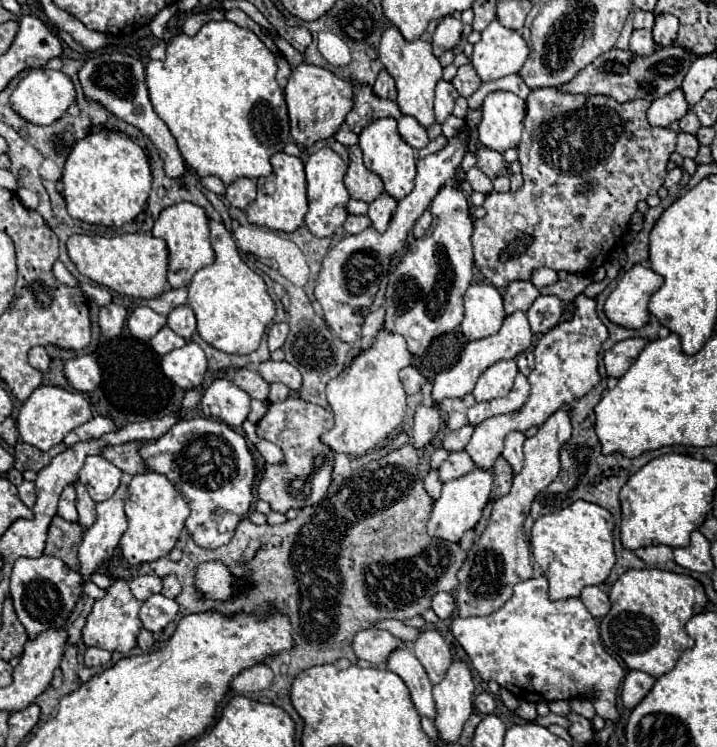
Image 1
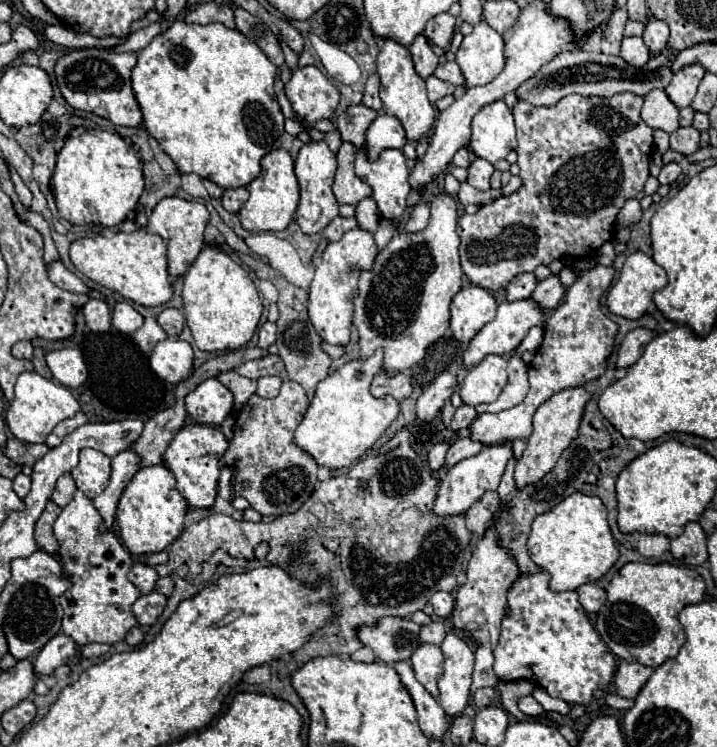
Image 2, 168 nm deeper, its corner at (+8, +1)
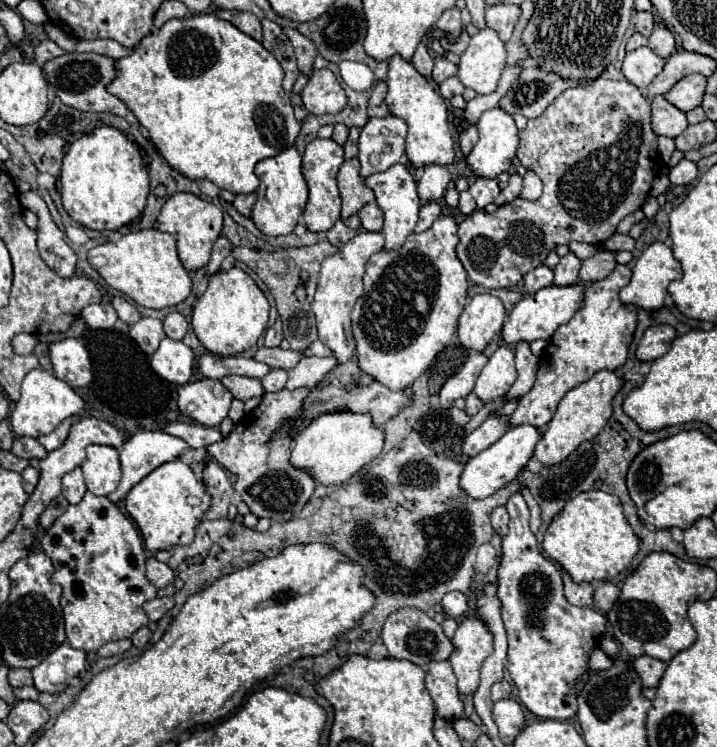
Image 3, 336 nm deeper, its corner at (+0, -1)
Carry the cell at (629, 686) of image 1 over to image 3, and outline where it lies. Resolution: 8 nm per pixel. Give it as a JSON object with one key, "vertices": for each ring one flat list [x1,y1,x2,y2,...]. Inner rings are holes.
{"vertices":[[640,656,632,662,632,666,636,668,640,680,642,680,642,688,656,688,664,670,666,670,666,662,660,662,656,658,650,656]]}

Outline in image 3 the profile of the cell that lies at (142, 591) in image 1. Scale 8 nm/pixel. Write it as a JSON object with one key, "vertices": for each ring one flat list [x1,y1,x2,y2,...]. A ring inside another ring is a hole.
{"vertices":[[150,558,150,560,146,562,146,578,148,578,156,588,164,588,164,586,172,584,174,572,168,568,168,564,158,562,156,558]]}

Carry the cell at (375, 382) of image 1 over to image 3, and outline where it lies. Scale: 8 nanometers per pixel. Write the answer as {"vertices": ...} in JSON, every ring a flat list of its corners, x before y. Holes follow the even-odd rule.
{"vertices":[[340,410,340,412,326,412,324,416,316,416,316,420,312,420,304,430,300,430,296,438,298,440,294,440,296,444,292,448,290,462,296,468,308,470,318,482,326,486,334,486,346,482,362,466,372,462,382,452,386,434,382,428,378,428,372,422,372,416,368,416,368,412,354,414,348,410]]}

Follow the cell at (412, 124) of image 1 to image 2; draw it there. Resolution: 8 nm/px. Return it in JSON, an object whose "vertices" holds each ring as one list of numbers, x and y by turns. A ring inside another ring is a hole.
{"vertices":[[378,114,366,130,366,158,378,160,382,150,402,148,406,144,406,134,398,118,388,114]]}

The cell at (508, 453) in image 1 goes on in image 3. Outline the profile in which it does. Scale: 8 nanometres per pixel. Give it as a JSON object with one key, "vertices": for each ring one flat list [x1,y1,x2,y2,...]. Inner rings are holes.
{"vertices":[[520,492,512,494,506,502,510,524,508,536,502,542,502,562,498,570,498,598,502,602,502,620,508,632,508,662,506,668,518,688,520,702,538,718,568,720,578,712,574,684,582,676,588,660,588,652,600,642,606,632,606,618,594,608,578,608,566,602,562,594,562,572,548,560,536,546,536,536,528,528,530,510]]}

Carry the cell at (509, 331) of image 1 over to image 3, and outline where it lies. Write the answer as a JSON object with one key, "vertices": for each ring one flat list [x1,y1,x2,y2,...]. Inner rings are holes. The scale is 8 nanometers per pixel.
{"vertices":[[578,282,574,286,564,286,564,288,558,288,558,286,548,286,548,288,542,288,534,294,526,294,516,306,514,310,508,314,508,320,504,322,502,330,500,330,500,338,506,342,506,344,518,344,518,342,534,342,538,338,542,340,550,340,554,330,562,324,566,324,574,312,582,306,582,292,584,292,584,286]]}

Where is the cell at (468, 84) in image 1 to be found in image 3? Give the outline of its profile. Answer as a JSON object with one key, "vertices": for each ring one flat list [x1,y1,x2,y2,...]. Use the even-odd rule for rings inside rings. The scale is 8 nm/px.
{"vertices":[[440,58,440,60,436,60,436,64,434,64,432,80,434,80,436,84,440,84,440,82,444,82,446,78,450,78,450,76,456,76,456,74,458,74,458,66,456,66,456,64,452,64,450,60,444,60,444,58]]}

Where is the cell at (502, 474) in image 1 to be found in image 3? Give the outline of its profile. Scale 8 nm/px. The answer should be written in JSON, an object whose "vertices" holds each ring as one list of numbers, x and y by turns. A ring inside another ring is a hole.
{"vertices":[[498,506,498,508,494,508,494,512,492,512,492,528,500,534,500,536,506,536,506,532,508,532,508,512,506,512,506,508,504,506]]}

